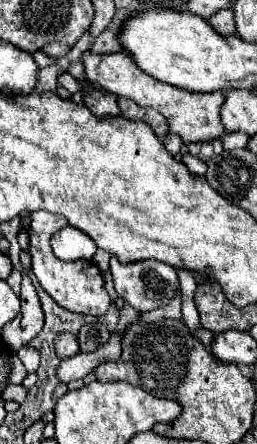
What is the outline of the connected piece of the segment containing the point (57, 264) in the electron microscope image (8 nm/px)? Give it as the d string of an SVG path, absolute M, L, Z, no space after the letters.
M38 210L30 214L32 222L30 222L30 254L32 254L32 272L38 278L40 286L66 310L72 312L80 312L80 314L92 314L92 316L102 316L108 306L110 306L110 298L104 290L104 280L102 274L98 270L98 266L90 260L76 260L76 262L64 262L60 258L56 258L52 254L50 248L50 238L54 232L58 232L60 228L64 228L68 222L62 216Z

